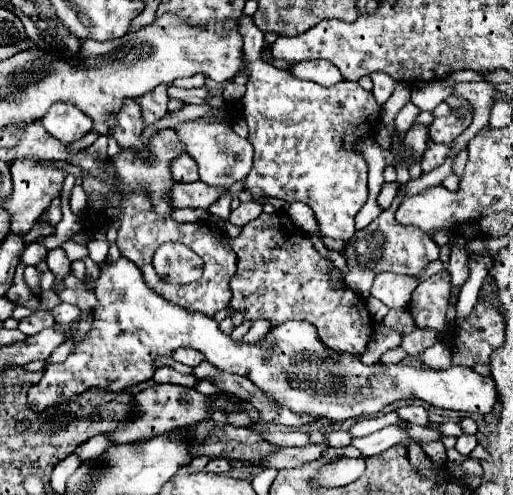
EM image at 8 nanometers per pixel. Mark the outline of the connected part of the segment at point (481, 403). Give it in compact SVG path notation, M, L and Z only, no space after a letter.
M119 258L113 264L107 264L107 262L101 264L101 274L95 282L95 296L97 296L99 304L93 310L93 326L91 326L89 334L81 342L75 344L75 348L71 350L71 354L67 356L67 360L63 364L47 366L41 382L29 388L27 402L37 412L41 412L43 408L47 408L51 404L67 402L73 394L81 394L93 386L105 388L105 390L125 390L133 384L151 380L153 372L155 372L153 360L157 356L171 356L171 352L181 346L185 346L185 348L191 346L191 348L199 350L205 356L205 360L219 370L247 376L265 396L269 396L279 406L289 408L293 414L327 418L331 422L343 422L349 418L379 414L385 406L389 406L395 400L419 398L437 408L479 412L479 414L491 412L491 408L497 400L495 382L489 376L481 376L467 366L451 364L445 370L433 370L423 364L413 366L413 364L403 364L403 362L399 362L399 364L375 362L375 364L367 366L361 362L359 354L335 352L333 348L325 346L321 342L321 338L317 336L317 328L311 322L283 322L279 326L273 326L261 340L257 340L253 344L243 342L243 340L233 340L231 334L225 334L219 330L219 324L213 318L203 316L201 312L185 310L185 308L165 300L163 296L155 294L147 286L143 272L139 272L137 264L133 264L127 258Z

